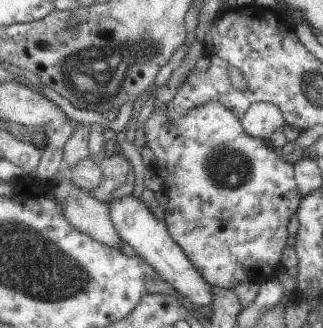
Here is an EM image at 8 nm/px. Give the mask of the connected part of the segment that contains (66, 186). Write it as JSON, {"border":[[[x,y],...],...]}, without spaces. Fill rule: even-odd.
{"border":[[[66,180],[54,183],[56,185],[52,192],[62,206],[66,222],[72,228],[90,236],[92,240],[120,249],[120,238],[110,220],[107,203],[89,196],[87,189],[77,187],[74,183]]]}

